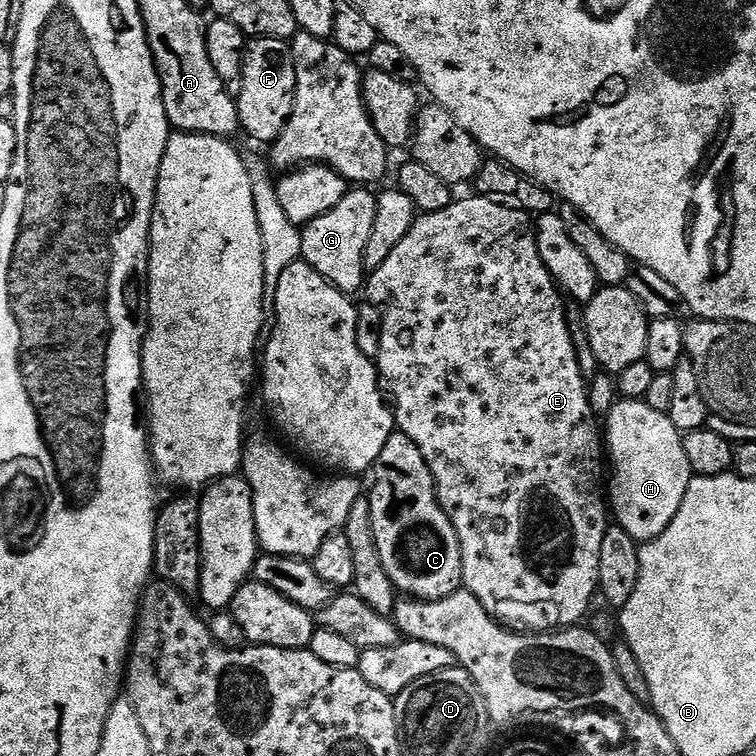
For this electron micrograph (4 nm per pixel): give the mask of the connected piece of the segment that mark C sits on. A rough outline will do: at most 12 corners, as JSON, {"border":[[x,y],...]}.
{"border":[[399,430],[370,491],[397,593],[461,591],[462,546],[422,450]]}

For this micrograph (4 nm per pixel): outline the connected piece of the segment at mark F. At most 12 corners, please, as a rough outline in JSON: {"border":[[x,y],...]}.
{"border":[[249,39],[235,97],[243,135],[271,145],[294,110],[289,41]]}

